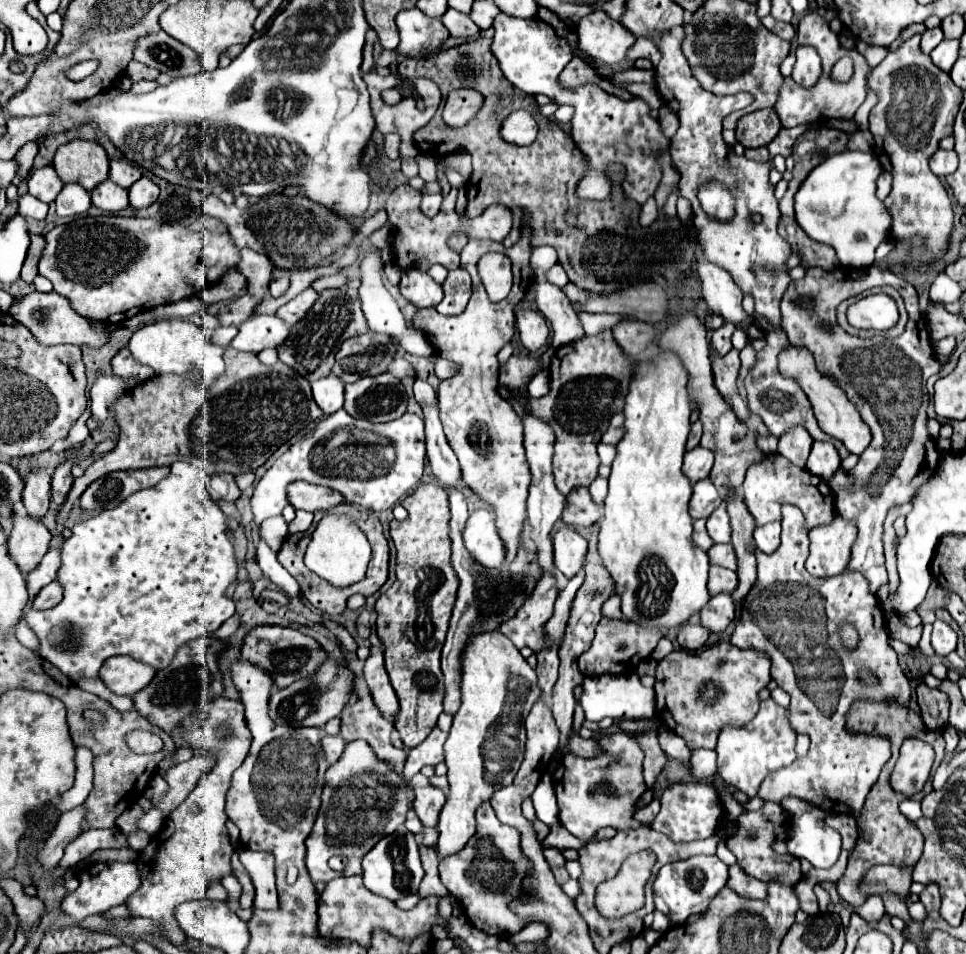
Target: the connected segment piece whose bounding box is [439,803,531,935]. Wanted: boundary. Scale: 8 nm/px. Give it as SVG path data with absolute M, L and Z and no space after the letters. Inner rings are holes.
M483 803L477 809L477 831L471 841L459 853L453 853L439 863L439 875L447 891L461 903L469 921L489 935L513 935L523 929L523 921L509 911L509 901L521 895L521 875L529 869L531 865L523 857L519 845L519 833L513 827L499 823L489 803Z

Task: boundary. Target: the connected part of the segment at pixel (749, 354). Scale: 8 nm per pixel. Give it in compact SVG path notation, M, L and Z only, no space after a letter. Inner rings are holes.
M747 345L743 351L741 351L741 373L739 373L739 387L743 385L743 377L747 375L749 367L753 365L753 357L755 357L755 351L751 345Z

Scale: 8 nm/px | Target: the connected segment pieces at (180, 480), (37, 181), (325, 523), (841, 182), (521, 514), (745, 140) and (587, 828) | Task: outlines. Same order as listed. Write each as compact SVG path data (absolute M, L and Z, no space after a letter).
M175 461L171 465L169 475L163 481L159 481L155 487L137 491L131 497L127 497L123 503L119 503L115 509L101 511L97 517L91 517L91 519L85 519L85 521L77 523L71 529L73 535L69 539L65 539L63 551L61 551L63 565L59 569L57 581L63 587L63 601L57 607L53 607L51 611L27 611L25 613L27 625L39 637L39 643L41 643L39 653L41 653L41 657L47 659L49 663L53 663L57 669L61 669L61 673L65 673L71 681L77 681L81 677L97 677L103 661L113 657L113 655L129 655L129 657L135 657L141 663L151 665L157 671L165 669L171 663L173 655L177 653L177 649L181 645L185 645L185 643L189 643L189 641L193 641L197 637L209 635L211 631L217 631L235 613L235 603L225 597L225 589L229 587L229 583L235 581L237 561L235 561L233 545L229 543L229 539L225 535L225 529L227 529L225 513L211 501L203 481L199 479L197 467L193 467L191 463L185 463L185 461Z
M43 167L43 169L33 171L27 183L29 183L29 195L37 197L43 203L53 203L59 191L63 189L63 183L57 177L53 167Z
M327 513L319 521L317 529L313 531L313 539L305 553L305 565L313 573L317 573L321 579L329 581L331 585L347 587L347 585L353 585L365 577L369 557L371 557L369 541L363 535L363 531L359 531L359 527L351 521L351 517Z
M843 151L817 165L795 193L795 213L801 229L815 241L831 245L845 267L873 265L877 245L889 237L891 215L875 195L881 165L873 153Z
M523 225L521 239L503 253L512 262L513 289L501 303L491 303L485 289L481 289L481 279L477 275L477 255L487 253L487 241L471 239L461 251L461 267L469 271L473 281L473 295L467 309L461 315L441 315L437 309L417 311L411 319L415 327L425 331L433 350L439 357L455 363L457 371L449 379L439 383L439 419L447 443L455 451L463 481L487 503L497 515L497 533L505 545L505 563L511 563L519 549L519 537L523 531L523 521L527 519L527 491L531 483L529 465L523 449L523 423L513 407L499 397L495 391L499 381L497 353L507 345L515 333L515 307L523 299L527 287L533 283L533 273L529 265L531 257L531 227Z
M761 109L749 115L743 115L737 123L735 135L743 147L763 147L773 141L779 133L781 121L775 109Z
M605 733L597 741L597 745L601 745L603 749L601 757L583 759L567 755L553 773L555 795L559 801L559 821L571 835L581 839L583 843L589 843L589 839L607 825L615 827L617 831L639 827L639 823L633 821L633 813L635 801L645 791L641 765L635 765L635 761L641 761L643 751L639 749L639 743L631 733Z

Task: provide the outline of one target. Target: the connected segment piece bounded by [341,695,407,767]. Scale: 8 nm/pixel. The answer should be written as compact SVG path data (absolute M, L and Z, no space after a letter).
M371 695L357 697L353 703L347 703L341 713L341 735L345 741L365 739L381 761L399 767L407 753L391 743L391 731L393 723L381 715Z

